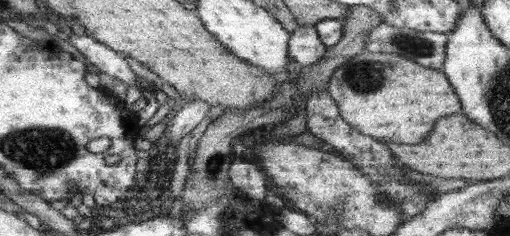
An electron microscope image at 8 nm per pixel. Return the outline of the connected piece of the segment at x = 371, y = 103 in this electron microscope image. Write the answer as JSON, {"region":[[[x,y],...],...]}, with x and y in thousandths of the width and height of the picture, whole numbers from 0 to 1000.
{"region":[[[700,229],[659,297],[641,381],[682,525],[745,602],[824,610],[863,500],[906,475],[900,398],[869,297],[843,297],[784,229]]]}

